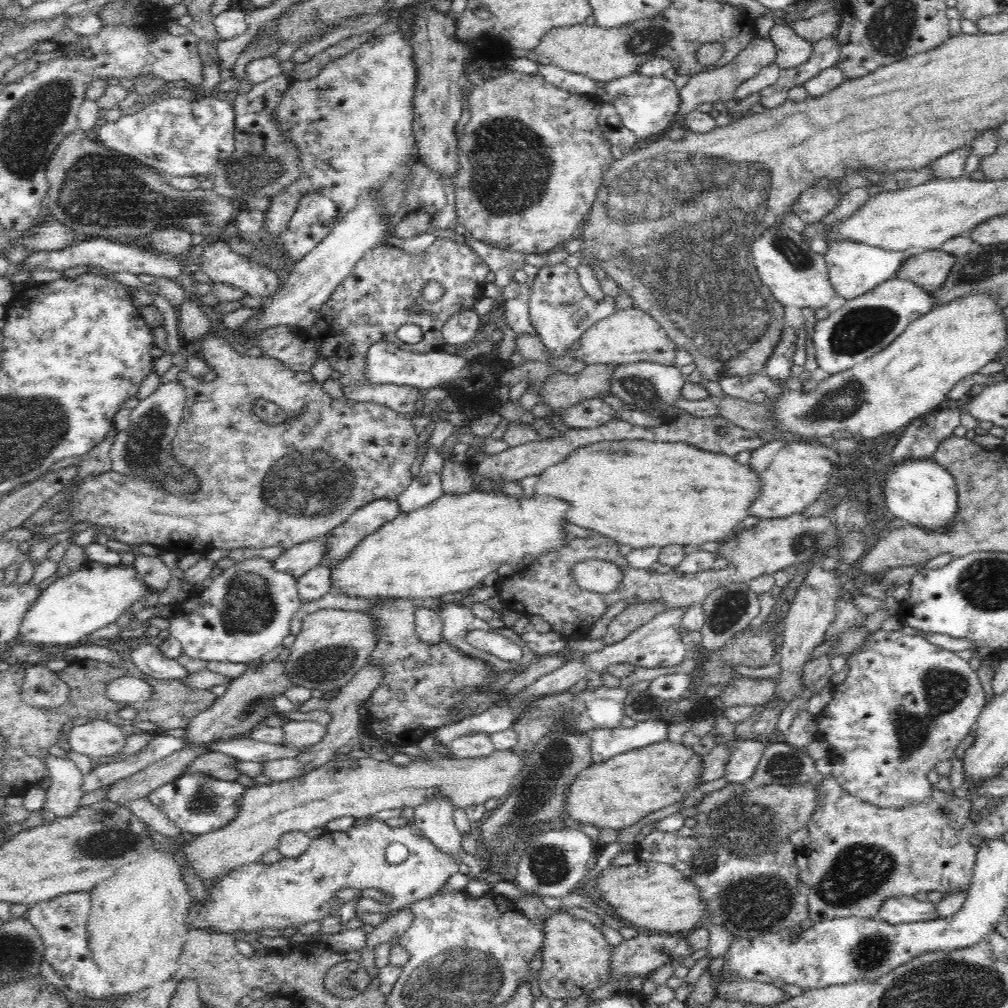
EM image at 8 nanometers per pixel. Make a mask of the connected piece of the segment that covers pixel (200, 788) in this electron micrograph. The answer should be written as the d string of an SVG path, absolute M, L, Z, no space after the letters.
M192 772L156 788L147 798L164 812L182 833L201 835L227 825L238 816L246 789L248 787L240 786L238 781L216 780L203 772Z

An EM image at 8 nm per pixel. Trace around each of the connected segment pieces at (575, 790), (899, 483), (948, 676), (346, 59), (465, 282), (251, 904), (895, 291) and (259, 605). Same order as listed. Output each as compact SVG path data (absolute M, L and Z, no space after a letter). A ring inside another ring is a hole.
M668 739L662 740L662 742L656 742L656 744L644 746L644 748L638 748L636 750L630 750L629 752L626 752L624 754L618 754L616 756L613 756L612 758L608 758L608 760L605 760L602 763L592 763L588 768L585 768L584 770L582 770L582 772L579 772L574 782L572 782L572 784L568 786L568 790L566 790L567 804L565 807L566 812L564 816L570 817L572 820L579 823L597 826L599 829L613 828L614 830L620 830L628 826L632 826L632 824L636 824L636 822L642 820L650 813L662 810L663 808L675 804L676 802L684 801L686 792L688 792L688 790L698 788L701 785L700 779L698 779L698 776L700 776L700 774L702 774L702 755L696 754L696 752L694 752L694 750L692 750L690 746L684 746L684 744L674 744L672 740Z
M910 458L902 460L886 474L884 496L888 513L904 524L943 529L951 523L958 510L958 491L954 477L933 459Z
M884 629L876 630L868 633L867 637L862 642L862 646L857 651L849 655L847 660L848 676L840 685L835 685L833 688L831 702L815 717L818 722L818 732L815 734L815 739L818 741L828 742L830 754L828 757L833 763L832 775L837 780L848 794L852 794L866 803L871 803L878 807L891 808L907 808L916 807L924 803L932 795L932 786L928 781L928 772L944 760L954 758L954 752L958 748L958 744L963 742L977 724L980 712L987 706L985 693L980 684L977 672L974 672L970 667L969 662L962 660L955 652L944 650L940 646L936 646L928 642L923 636L911 636L903 631L886 631Z
M400 30L374 36L351 53L329 62L320 72L308 80L292 80L278 106L273 110L272 121L279 131L297 148L299 166L303 168L296 182L276 192L266 210L264 229L270 235L282 235L287 230L291 216L296 212L300 196L316 192L334 201L338 208L336 223L356 208L367 194L380 189L383 183L411 158L416 151L413 133L413 96L416 84L416 67L412 47Z
M437 239L424 252L410 255L382 245L364 254L332 296L321 306L319 318L311 330L300 330L291 334L287 328L264 331L248 344L259 346L262 354L284 362L295 371L310 371L318 355L327 356L332 370L340 372L344 396L352 401L373 402L396 410L415 414L414 404L419 388L408 385L368 384L365 378L365 360L368 348L376 342L386 340L402 349L416 353L427 353L445 344L442 328L452 314L473 304L484 296L486 274L490 268L471 250L467 242ZM436 280L444 287L444 294L436 302L426 302L421 292L424 284ZM412 306L421 308L420 314L410 311ZM404 325L418 325L424 333L416 344L406 344L398 339L396 332Z
M374 818L366 820L364 824L352 825L346 831L325 830L318 838L311 839L310 846L300 855L293 859L280 859L274 864L267 865L262 862L240 866L219 879L219 883L213 885L208 898L202 902L191 902L186 927L190 929L204 929L210 932L231 935L235 930L244 933L259 932L263 928L276 928L284 930L289 926L300 928L303 924L312 921L322 921L330 913L338 912L342 904L334 897L334 892L341 888L375 888L382 892L389 892L394 900L390 903L380 903L374 899L360 897L355 906L355 912L379 912L389 915L404 907L410 907L412 902L432 896L444 886L444 883L456 874L460 868L460 861L451 854L444 854L432 841L422 834L415 825L403 827L390 827L385 822L378 822ZM392 842L400 842L409 848L408 857L400 864L393 865L386 861L384 850Z
M890 278L859 297L844 301L828 318L814 324L811 340L821 374L836 374L866 361L904 334L912 322L928 314L935 306L931 293L906 278Z
M252 558L238 561L224 569L208 587L190 600L173 604L169 634L176 637L186 656L194 660L208 662L250 663L282 645L282 640L290 634L290 622L295 617L303 600L299 597L297 579L285 572L276 572L271 560Z

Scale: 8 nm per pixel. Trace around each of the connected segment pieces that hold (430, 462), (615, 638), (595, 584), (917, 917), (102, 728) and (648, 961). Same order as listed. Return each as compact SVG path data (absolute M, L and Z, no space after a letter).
M428 445L420 473L413 477L408 488L397 498L401 513L422 508L445 493L441 479L444 460L434 446Z
M661 600L629 605L611 620L607 625L606 633L601 639L608 645L620 642L631 632L650 622L654 615L660 614L665 610L665 604Z
M596 558L572 566L572 577L581 589L608 594L618 588L622 573L617 564Z
M913 896L886 898L880 906L876 918L897 925L937 919L938 909L930 900L917 900Z
M104 719L75 723L69 732L67 741L72 751L94 759L119 754L126 745L127 736L120 726Z
M639 934L612 947L611 950L611 980L620 980L624 976L637 976L646 978L668 962L680 963L685 958L694 955L688 940L684 937L676 937L671 934L643 935Z

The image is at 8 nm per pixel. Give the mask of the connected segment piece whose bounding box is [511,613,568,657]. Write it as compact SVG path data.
M521 613L520 618L511 628L518 634L518 640L522 640L523 644L528 646L537 657L549 654L564 654L566 652L567 638L552 631L546 633L537 632L534 625L530 621L528 622L526 614Z

